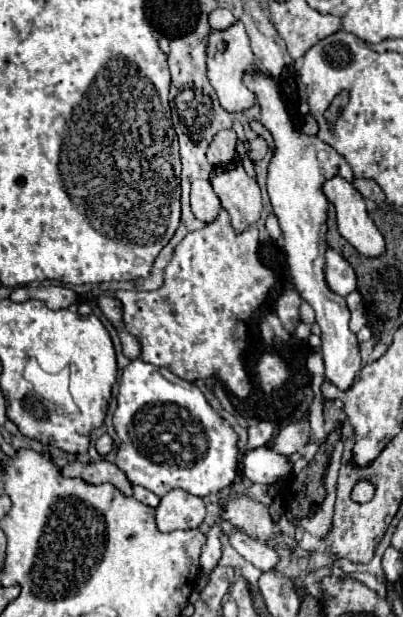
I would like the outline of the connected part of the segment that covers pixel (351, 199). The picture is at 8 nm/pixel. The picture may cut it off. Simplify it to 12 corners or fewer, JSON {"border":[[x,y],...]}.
{"border":[[335,176],[323,192],[337,210],[339,234],[363,256],[385,240],[351,182]]}

